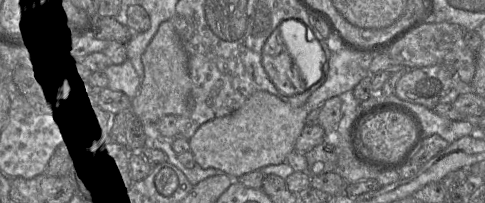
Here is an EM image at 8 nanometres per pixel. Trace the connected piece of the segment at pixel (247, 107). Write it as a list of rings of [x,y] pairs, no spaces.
[[[256,91],[231,114],[202,124],[189,139],[190,151],[200,167],[219,169],[230,177],[238,179],[244,174],[265,166],[285,162],[287,156],[295,150],[296,141],[306,125],[308,113],[309,111],[304,106],[292,107],[267,91]]]

